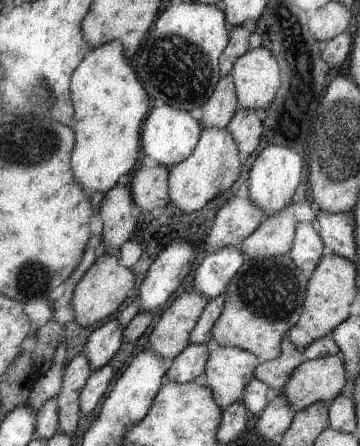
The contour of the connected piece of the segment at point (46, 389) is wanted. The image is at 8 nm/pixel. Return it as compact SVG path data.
M63 342L57 346L53 366L47 370L33 384L29 392L29 405L38 412L48 398L57 395L62 387L64 360L66 358L66 344Z

